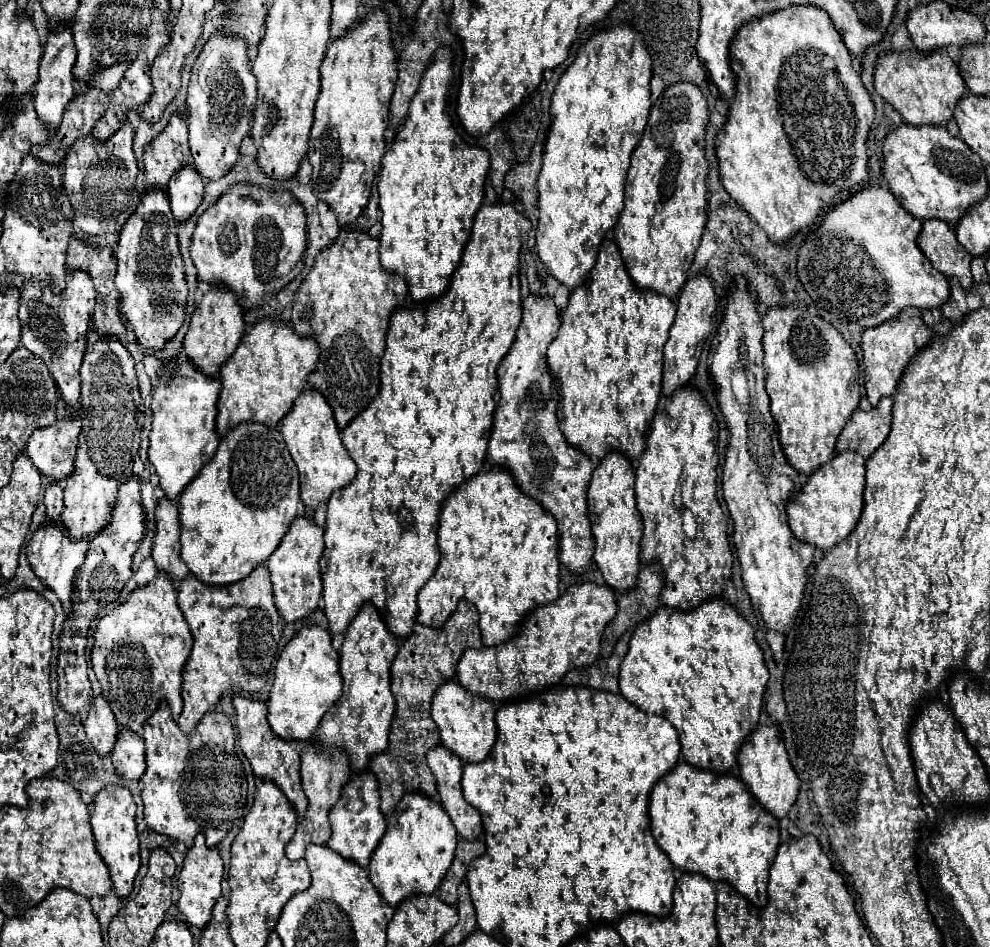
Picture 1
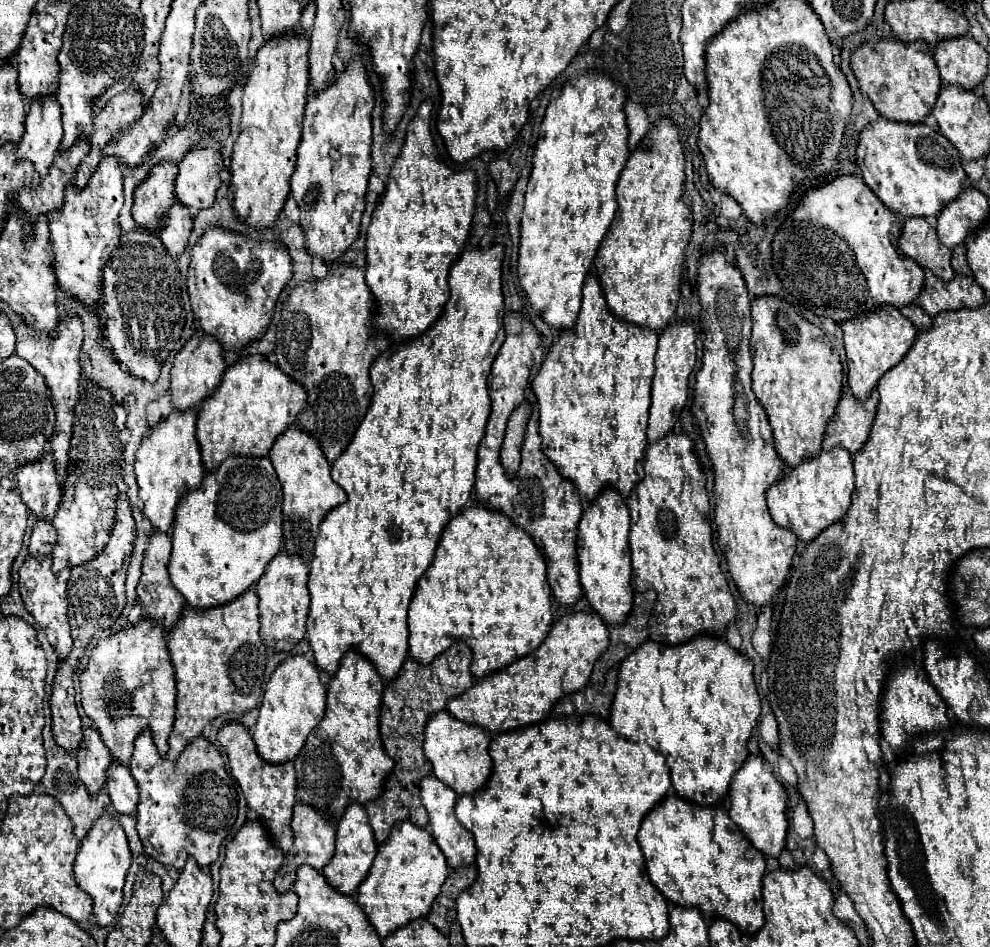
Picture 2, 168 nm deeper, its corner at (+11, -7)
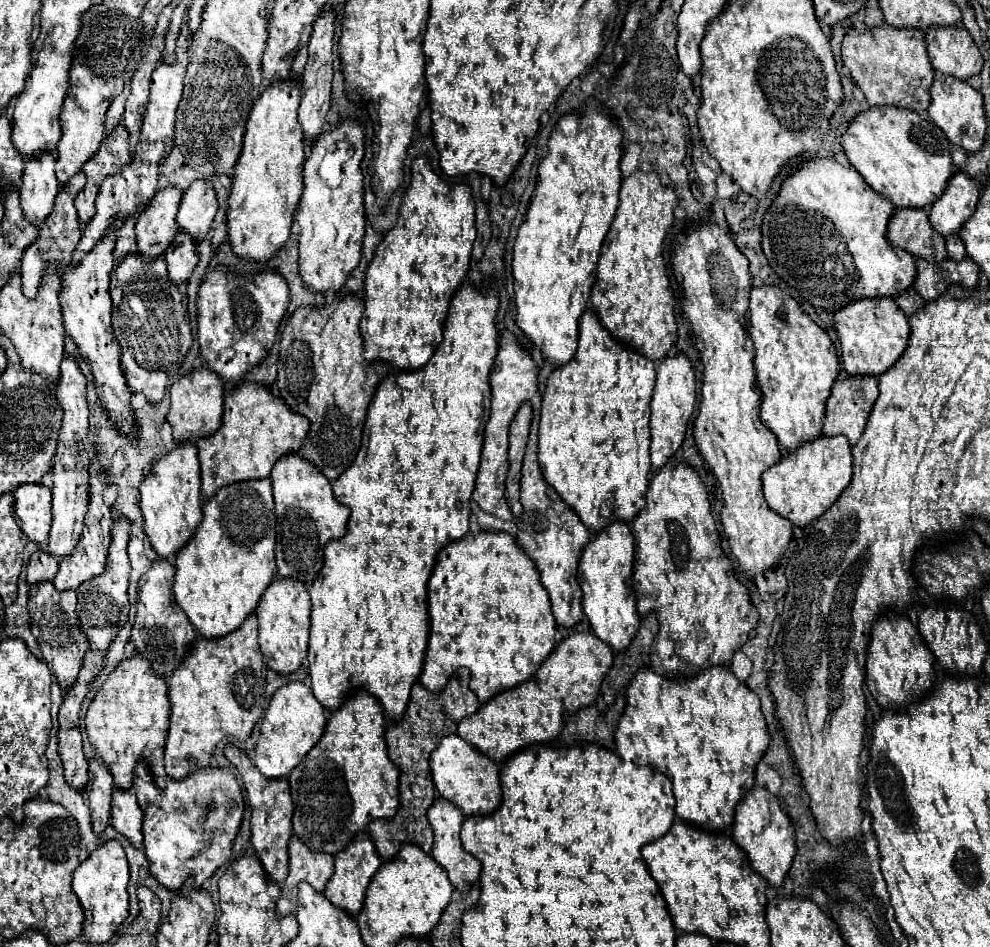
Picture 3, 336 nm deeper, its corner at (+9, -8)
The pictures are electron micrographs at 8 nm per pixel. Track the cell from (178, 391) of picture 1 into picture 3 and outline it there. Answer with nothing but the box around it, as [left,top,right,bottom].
[142,443,202,557]

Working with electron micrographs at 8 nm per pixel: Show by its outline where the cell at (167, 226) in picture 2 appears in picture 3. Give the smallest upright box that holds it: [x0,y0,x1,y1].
[164,231,198,285]

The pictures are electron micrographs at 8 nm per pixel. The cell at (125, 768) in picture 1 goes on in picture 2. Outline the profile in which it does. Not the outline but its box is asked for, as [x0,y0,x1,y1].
[106,760,138,814]

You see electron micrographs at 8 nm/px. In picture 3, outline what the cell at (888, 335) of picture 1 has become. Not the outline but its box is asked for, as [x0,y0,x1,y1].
[834,297,908,375]

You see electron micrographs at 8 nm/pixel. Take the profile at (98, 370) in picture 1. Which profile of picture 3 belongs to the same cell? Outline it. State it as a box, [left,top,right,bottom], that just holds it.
[54,459,112,591]

